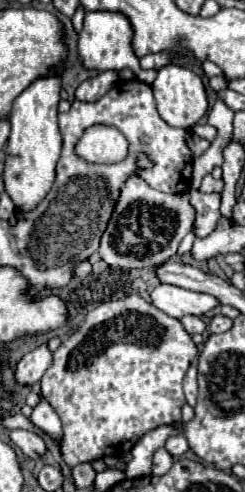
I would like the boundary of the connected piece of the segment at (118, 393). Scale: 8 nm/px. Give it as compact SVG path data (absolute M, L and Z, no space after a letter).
M127 296L127 298L121 298L121 300L115 300L115 302L105 302L101 306L97 306L95 310L91 310L85 318L85 322L81 324L81 328L77 332L73 332L67 340L61 342L61 346L53 352L53 364L49 366L49 370L43 374L41 378L41 396L55 408L55 412L59 414L61 418L61 424L63 424L63 438L59 442L55 442L57 450L61 452L63 456L63 462L69 466L69 468L75 468L77 464L81 462L93 462L93 460L101 460L101 458L107 458L107 456L123 456L125 452L129 452L137 440L157 428L157 426L163 426L163 424L175 424L175 422L181 422L181 408L185 404L185 394L183 394L183 376L187 372L187 368L191 366L191 362L197 358L197 346L195 342L191 340L191 334L183 328L183 324L177 320L177 318L171 318L167 316L165 312L161 312L159 308L155 308L151 302L143 300L141 296Z

